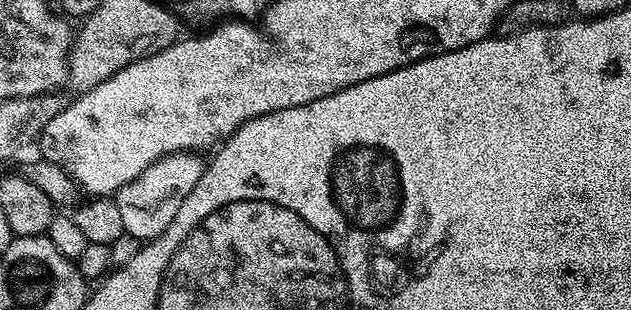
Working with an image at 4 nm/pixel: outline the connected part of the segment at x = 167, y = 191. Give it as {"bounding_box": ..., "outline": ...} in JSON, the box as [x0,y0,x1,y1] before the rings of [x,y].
{"bounding_box":[114,152,205,242],"outline":[[[175,152],[169,156],[163,156],[158,162],[154,162],[134,182],[122,186],[114,193],[114,199],[122,214],[122,226],[127,235],[138,238],[141,242],[147,242],[158,238],[170,222],[178,214],[178,206],[186,202],[186,194],[198,186],[198,178],[202,178],[205,161],[199,155],[186,152]]]}

